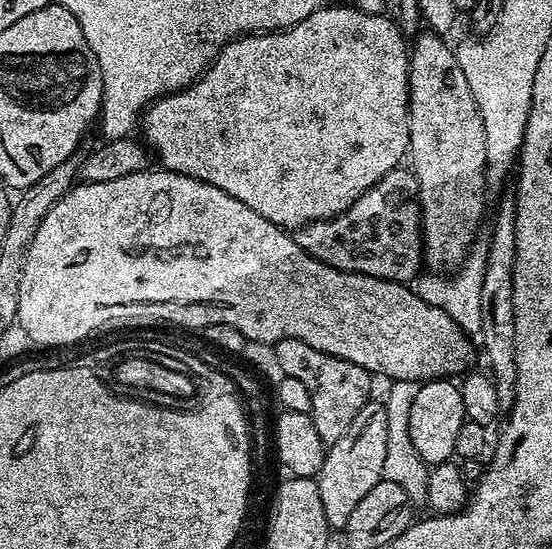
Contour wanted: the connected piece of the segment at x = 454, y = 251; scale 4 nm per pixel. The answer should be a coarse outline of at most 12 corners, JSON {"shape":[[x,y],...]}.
{"shape":[[456,50],[409,53],[423,263],[452,273],[485,213],[483,117]]}

